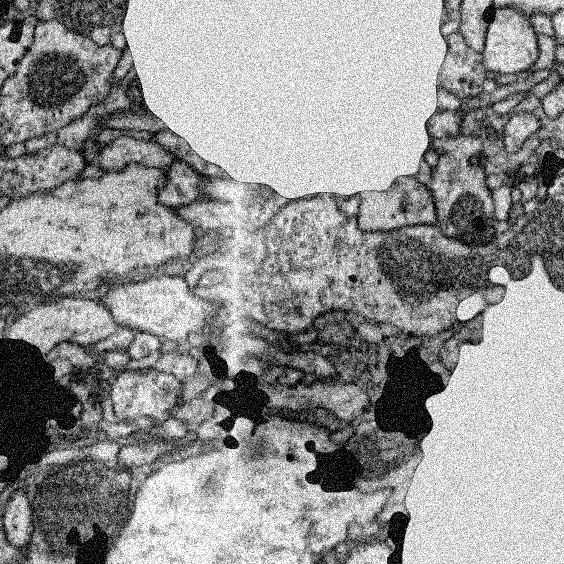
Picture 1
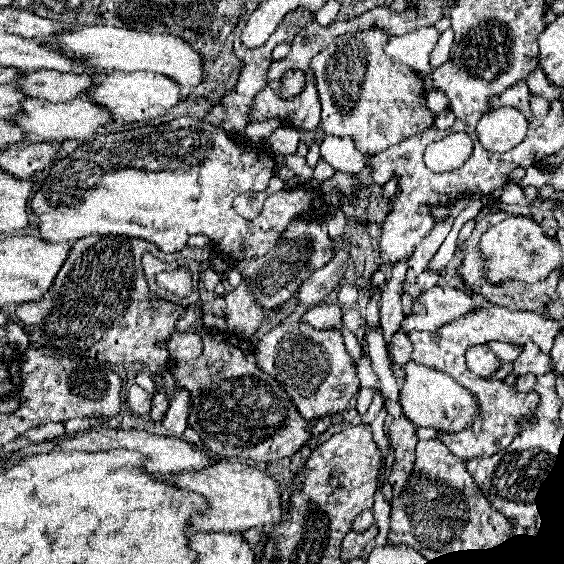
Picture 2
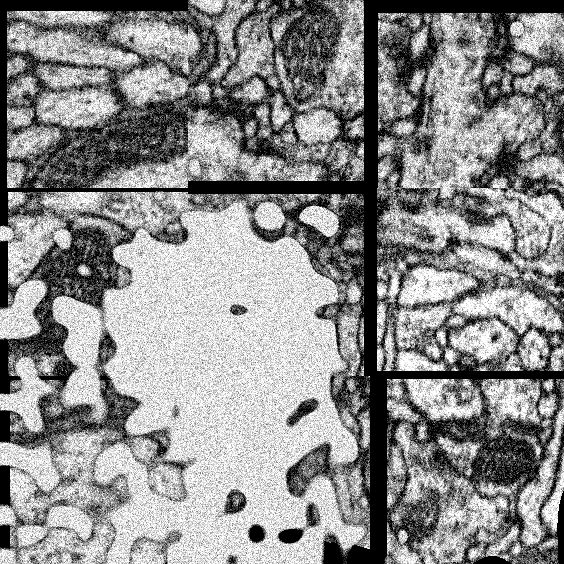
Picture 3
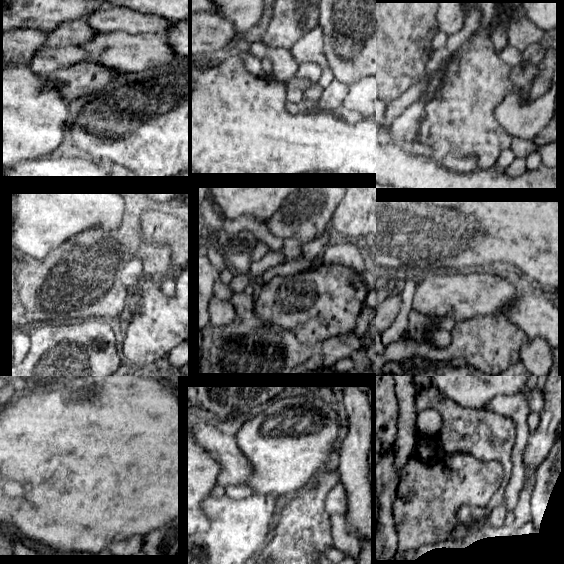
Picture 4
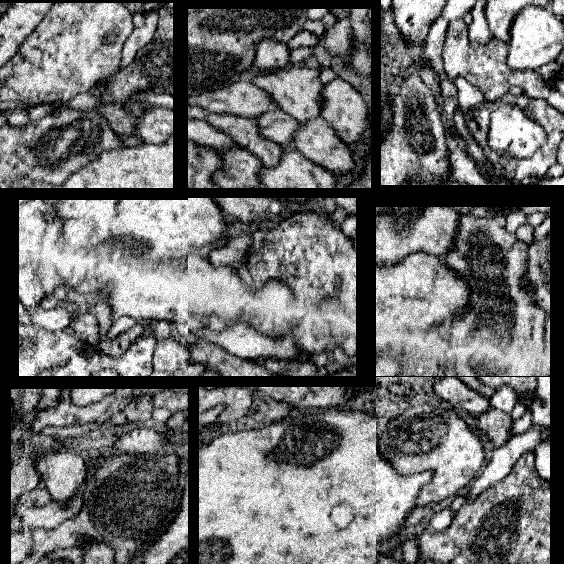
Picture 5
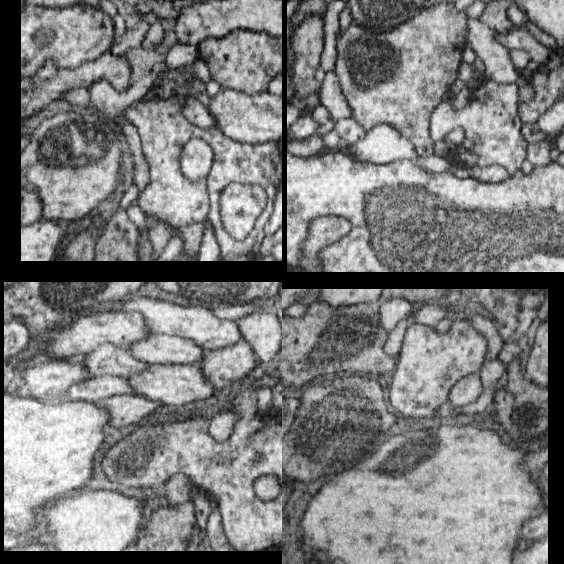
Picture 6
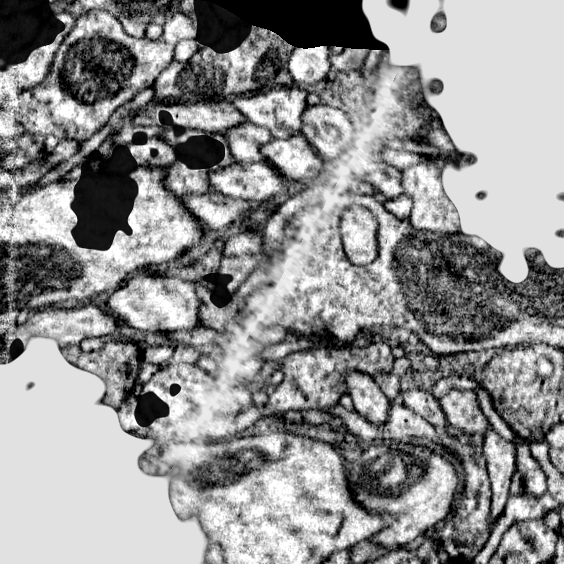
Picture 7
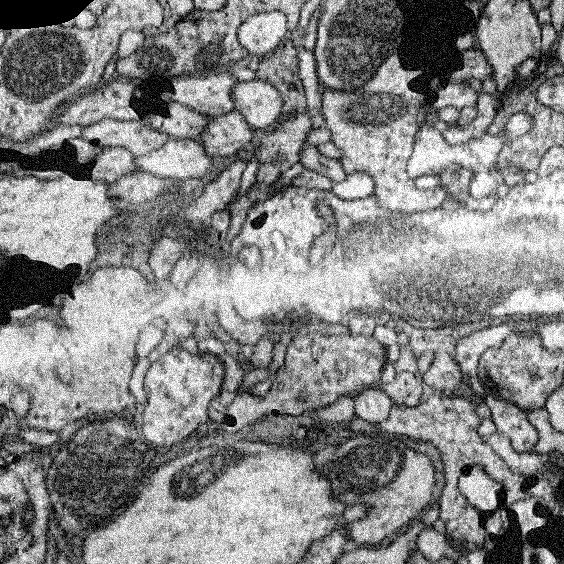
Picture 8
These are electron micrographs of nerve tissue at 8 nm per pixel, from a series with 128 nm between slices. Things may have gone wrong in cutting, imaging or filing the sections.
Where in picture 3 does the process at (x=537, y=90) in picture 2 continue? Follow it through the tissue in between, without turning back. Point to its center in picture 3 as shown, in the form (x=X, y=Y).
(x=517, y=63)

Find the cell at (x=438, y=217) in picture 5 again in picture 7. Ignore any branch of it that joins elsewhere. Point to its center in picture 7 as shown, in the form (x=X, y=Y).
(x=438, y=205)

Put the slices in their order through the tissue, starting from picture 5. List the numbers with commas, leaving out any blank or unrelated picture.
5, 1, 7, 8, 6, 4, 3, 2

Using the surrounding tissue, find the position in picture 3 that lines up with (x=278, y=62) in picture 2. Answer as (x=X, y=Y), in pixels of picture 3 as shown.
(x=238, y=35)

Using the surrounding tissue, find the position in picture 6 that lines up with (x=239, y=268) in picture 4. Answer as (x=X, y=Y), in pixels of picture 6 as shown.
(x=508, y=324)

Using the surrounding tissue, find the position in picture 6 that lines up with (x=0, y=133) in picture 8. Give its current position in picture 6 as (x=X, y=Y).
(x=27, y=348)

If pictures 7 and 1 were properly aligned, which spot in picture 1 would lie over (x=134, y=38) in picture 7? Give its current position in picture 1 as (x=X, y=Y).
(x=87, y=44)

